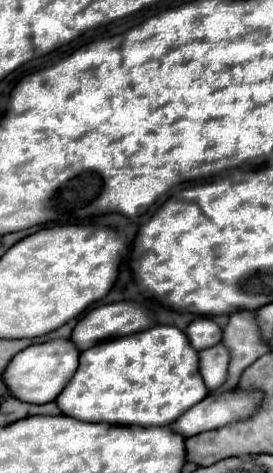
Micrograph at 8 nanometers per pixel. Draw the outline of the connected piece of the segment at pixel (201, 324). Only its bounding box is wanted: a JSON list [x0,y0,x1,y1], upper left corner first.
[186,318,222,350]

